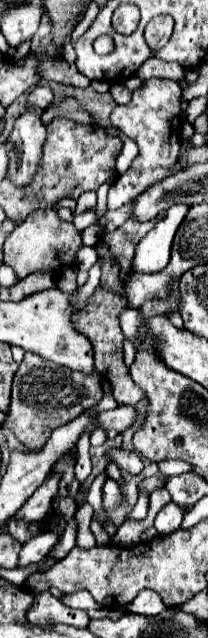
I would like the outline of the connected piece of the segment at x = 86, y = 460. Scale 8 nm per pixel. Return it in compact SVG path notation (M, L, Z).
M85 432L77 444L77 462L75 464L75 478L84 482L92 472L92 462L89 455L91 432Z

